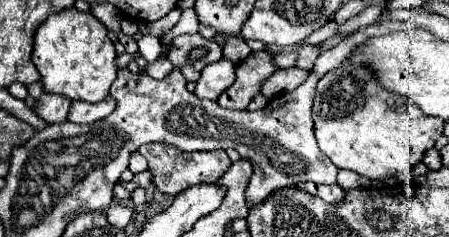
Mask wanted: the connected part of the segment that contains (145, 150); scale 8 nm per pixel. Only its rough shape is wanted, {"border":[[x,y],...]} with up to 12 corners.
{"border":[[142,145],[154,187],[178,195],[216,183],[232,165],[226,151],[184,153]]}

